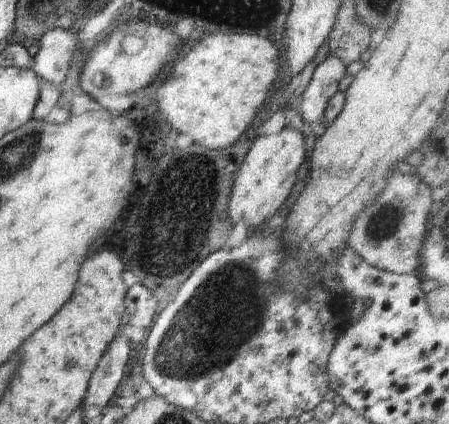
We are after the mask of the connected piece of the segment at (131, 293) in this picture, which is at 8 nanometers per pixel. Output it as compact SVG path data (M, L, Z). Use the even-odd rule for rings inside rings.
M137 282L127 288L124 303L125 323L140 327L140 329L148 329L153 324L158 314L157 299L145 285Z

